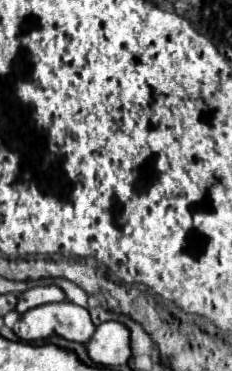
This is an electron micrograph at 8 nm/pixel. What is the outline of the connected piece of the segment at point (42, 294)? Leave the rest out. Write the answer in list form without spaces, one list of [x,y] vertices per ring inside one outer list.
[[[38,286],[38,288],[30,288],[24,294],[18,296],[18,304],[16,304],[16,312],[24,314],[30,308],[42,306],[42,304],[52,304],[52,302],[60,302],[64,300],[64,294],[60,288],[56,286]]]

